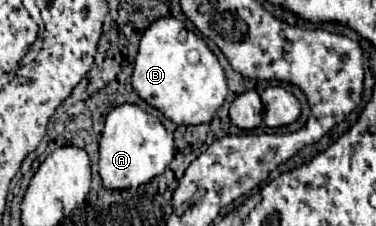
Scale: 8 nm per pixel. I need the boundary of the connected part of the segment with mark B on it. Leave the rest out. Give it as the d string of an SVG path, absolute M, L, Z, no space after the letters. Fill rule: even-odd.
M176 17L156 19L142 35L132 73L134 91L178 125L210 121L224 103L228 87L224 71L208 45Z

